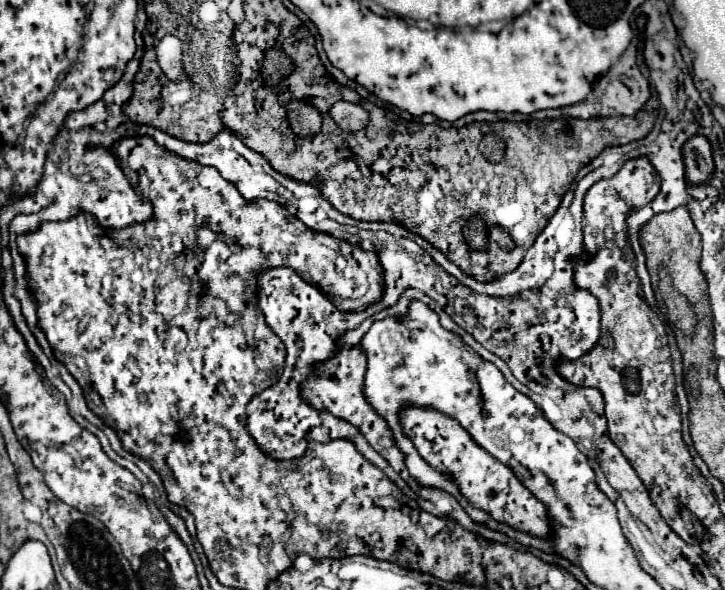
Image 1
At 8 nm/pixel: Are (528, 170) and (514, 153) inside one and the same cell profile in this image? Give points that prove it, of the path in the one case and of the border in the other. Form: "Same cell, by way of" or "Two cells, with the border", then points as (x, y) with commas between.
Same cell, by way of (525, 159)

